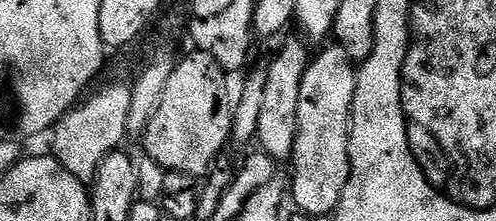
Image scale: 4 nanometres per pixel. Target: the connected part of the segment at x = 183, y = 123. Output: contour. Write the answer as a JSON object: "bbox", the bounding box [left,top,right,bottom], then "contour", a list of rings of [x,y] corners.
{"bbox":[141,49,233,177],"contour":[[[198,49],[192,50],[192,55],[187,55],[176,62],[173,77],[165,85],[165,94],[161,96],[161,105],[157,105],[157,113],[149,121],[146,133],[141,137],[141,143],[147,150],[147,155],[163,167],[164,172],[176,171],[196,177],[206,176],[216,159],[224,154],[231,137],[231,117],[233,114],[232,96],[227,96],[227,87],[223,84],[225,72],[222,67],[209,57],[209,53]]]}

